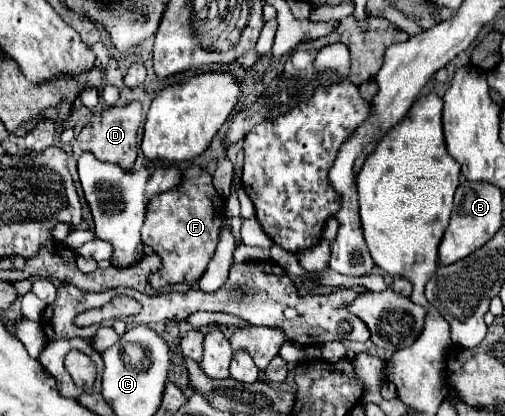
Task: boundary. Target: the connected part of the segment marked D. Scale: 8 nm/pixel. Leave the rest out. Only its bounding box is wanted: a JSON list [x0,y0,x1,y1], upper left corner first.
[72,101,142,171]

